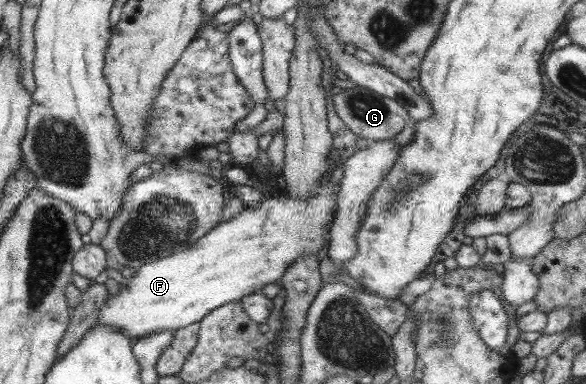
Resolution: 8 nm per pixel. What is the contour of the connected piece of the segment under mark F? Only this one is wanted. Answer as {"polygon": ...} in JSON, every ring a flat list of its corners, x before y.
{"polygon":[[329,180,316,188,314,196,308,200,266,196,257,208,242,209,242,212,230,220,219,222,210,232,200,237,196,244,190,244,189,248,137,268,136,276,127,280,126,287,121,285,120,293,110,296,101,305,95,326,121,328,126,336,136,341,158,331,176,331,189,324,199,323,212,310,261,292,266,284,278,283,294,261,304,255,318,255,324,248,326,234,337,215,338,194,340,183]]}

